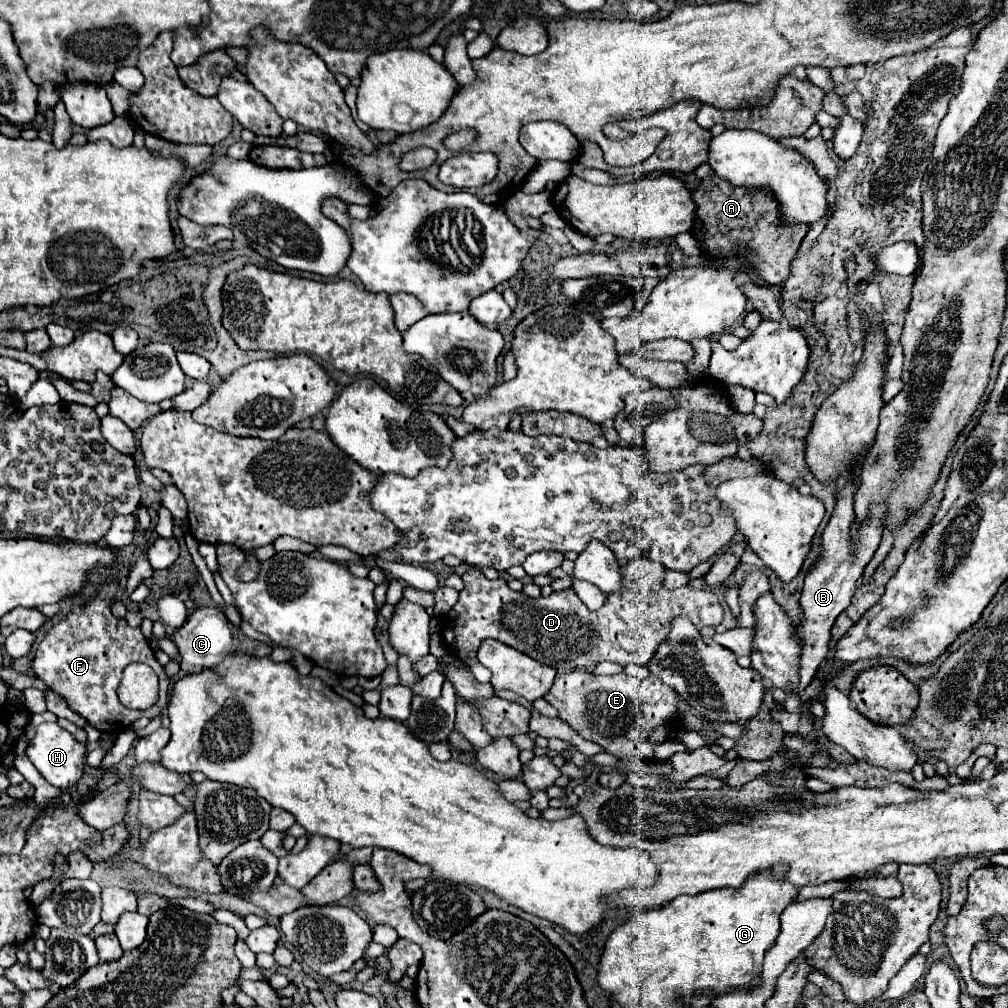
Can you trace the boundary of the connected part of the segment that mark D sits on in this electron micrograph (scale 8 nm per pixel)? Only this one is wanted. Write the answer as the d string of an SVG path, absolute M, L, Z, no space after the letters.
M647 558L645 560L629 560L627 566L621 566L621 590L613 592L607 598L607 602L599 610L593 612L579 600L579 596L575 594L573 588L553 592L551 596L529 598L523 592L511 590L507 586L505 578L487 580L479 570L471 568L463 574L465 590L461 592L459 602L451 608L451 612L447 612L441 634L443 634L443 640L447 642L447 646L457 650L459 658L465 662L465 668L469 668L467 666L467 652L477 650L485 638L495 638L507 646L513 646L519 652L535 658L537 662L547 664L547 666L561 670L561 672L569 672L569 670L575 670L579 666L585 670L591 670L593 666L597 666L603 660L611 660L611 662L617 662L621 666L647 664L651 660L651 656L655 654L657 646L667 638L671 618L685 616L699 630L703 626L719 626L723 620L723 606L719 604L719 598L715 596L715 592L691 588L691 586L683 586L679 590L669 592L663 588L663 582L661 582L663 574L665 574L665 566L659 562L651 562Z

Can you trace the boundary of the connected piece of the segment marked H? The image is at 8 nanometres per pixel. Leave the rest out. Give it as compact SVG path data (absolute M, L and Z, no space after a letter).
M43 722L37 728L35 738L27 746L27 756L33 762L33 766L41 772L41 776L49 784L53 784L61 790L69 790L79 782L79 778L83 774L83 768L85 768L85 754L87 754L87 744L79 744L57 722Z

